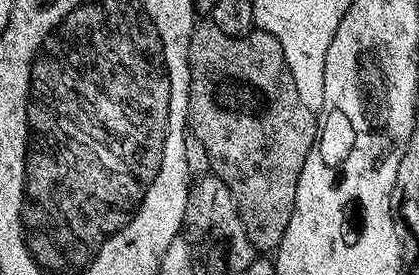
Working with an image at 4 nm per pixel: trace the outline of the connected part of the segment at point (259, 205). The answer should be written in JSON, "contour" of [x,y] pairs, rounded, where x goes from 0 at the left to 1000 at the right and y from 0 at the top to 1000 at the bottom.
{"contour":[[[475,84],[456,120],[446,225],[446,451],[453,495],[480,505],[499,564],[501,625],[523,644],[551,698],[551,727],[570,753],[570,793],[599,895],[611,913],[654,913],[671,869],[680,869],[680,825],[690,825],[690,796],[699,782],[718,607],[728,607],[728,578],[752,527],[754,415],[742,411],[737,389],[728,389],[723,353],[709,345],[709,302],[699,302],[685,204],[652,127],[601,113],[582,135],[558,135],[537,127],[537,113],[516,91]]]}

